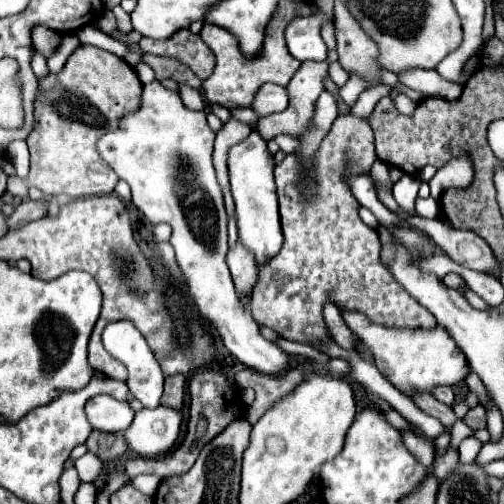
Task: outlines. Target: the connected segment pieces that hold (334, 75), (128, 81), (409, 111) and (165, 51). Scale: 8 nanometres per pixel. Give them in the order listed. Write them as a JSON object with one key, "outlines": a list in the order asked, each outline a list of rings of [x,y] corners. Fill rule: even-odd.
{"outlines":[[[[338,62],[329,64],[329,75],[337,87],[343,87],[347,83],[347,79],[349,79],[349,75]]],[[[79,45],[71,57],[67,59],[61,73],[49,73],[39,79],[39,89],[35,95],[35,127],[27,137],[27,145],[31,151],[31,171],[26,180],[17,176],[9,176],[6,192],[22,199],[28,196],[29,185],[41,189],[47,197],[51,195],[67,195],[67,197],[87,197],[87,195],[107,195],[117,185],[115,171],[103,163],[97,141],[107,131],[115,131],[121,117],[135,111],[139,107],[141,97],[141,81],[135,71],[123,59],[115,57],[109,51],[103,51],[93,45]]],[[[399,93],[399,95],[395,97],[395,107],[397,107],[397,111],[403,113],[403,115],[413,115],[417,103],[415,103],[413,99],[409,99],[405,93]]],[[[179,29],[175,31],[175,35],[171,35],[171,39],[165,41],[145,39],[139,41],[139,45],[145,53],[177,57],[201,79],[207,79],[215,65],[215,55],[211,55],[211,49],[203,43],[199,35],[193,35],[189,29]]]]}

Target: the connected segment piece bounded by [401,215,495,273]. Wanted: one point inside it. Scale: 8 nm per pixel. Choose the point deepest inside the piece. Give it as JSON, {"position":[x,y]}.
{"position":[466,248]}

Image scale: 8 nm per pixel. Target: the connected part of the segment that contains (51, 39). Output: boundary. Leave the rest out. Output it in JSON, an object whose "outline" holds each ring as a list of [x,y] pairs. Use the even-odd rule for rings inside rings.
{"outline":[[[35,25],[31,29],[31,37],[33,37],[33,45],[37,51],[41,51],[45,57],[57,47],[59,43],[59,37],[61,33],[59,31],[53,31],[53,29],[47,29],[43,25]]]}

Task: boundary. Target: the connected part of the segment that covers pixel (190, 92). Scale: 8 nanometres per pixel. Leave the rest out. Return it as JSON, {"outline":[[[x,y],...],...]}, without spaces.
{"outline":[[[179,85],[179,95],[181,95],[181,101],[187,109],[193,109],[193,111],[203,111],[205,109],[205,101],[203,101],[203,95],[201,95],[199,89]]]}

